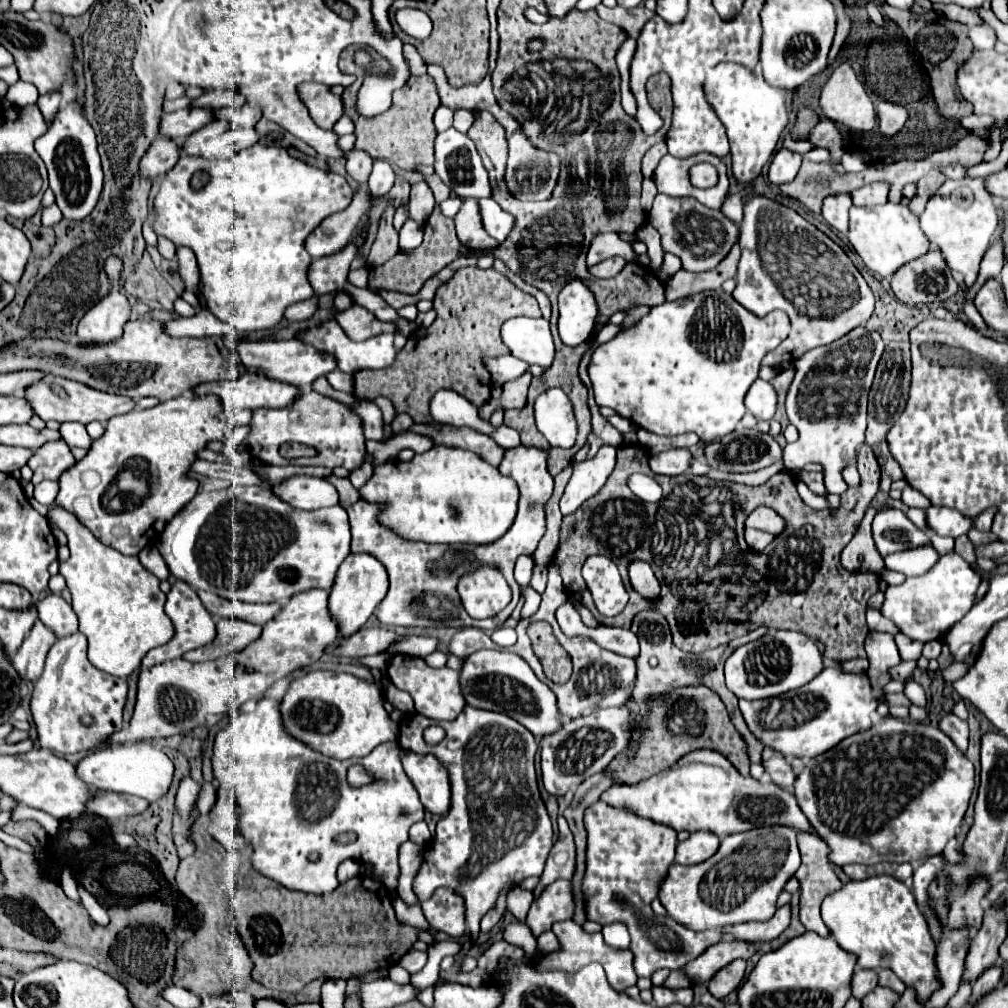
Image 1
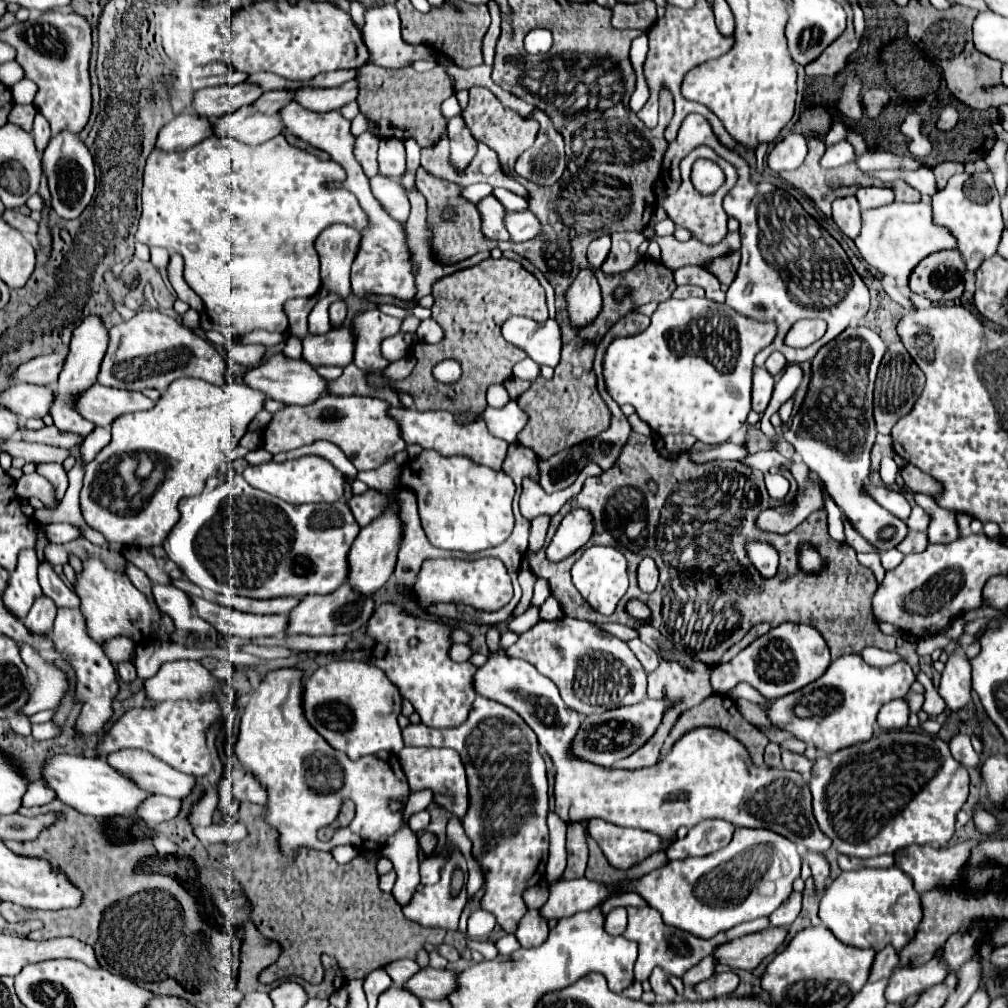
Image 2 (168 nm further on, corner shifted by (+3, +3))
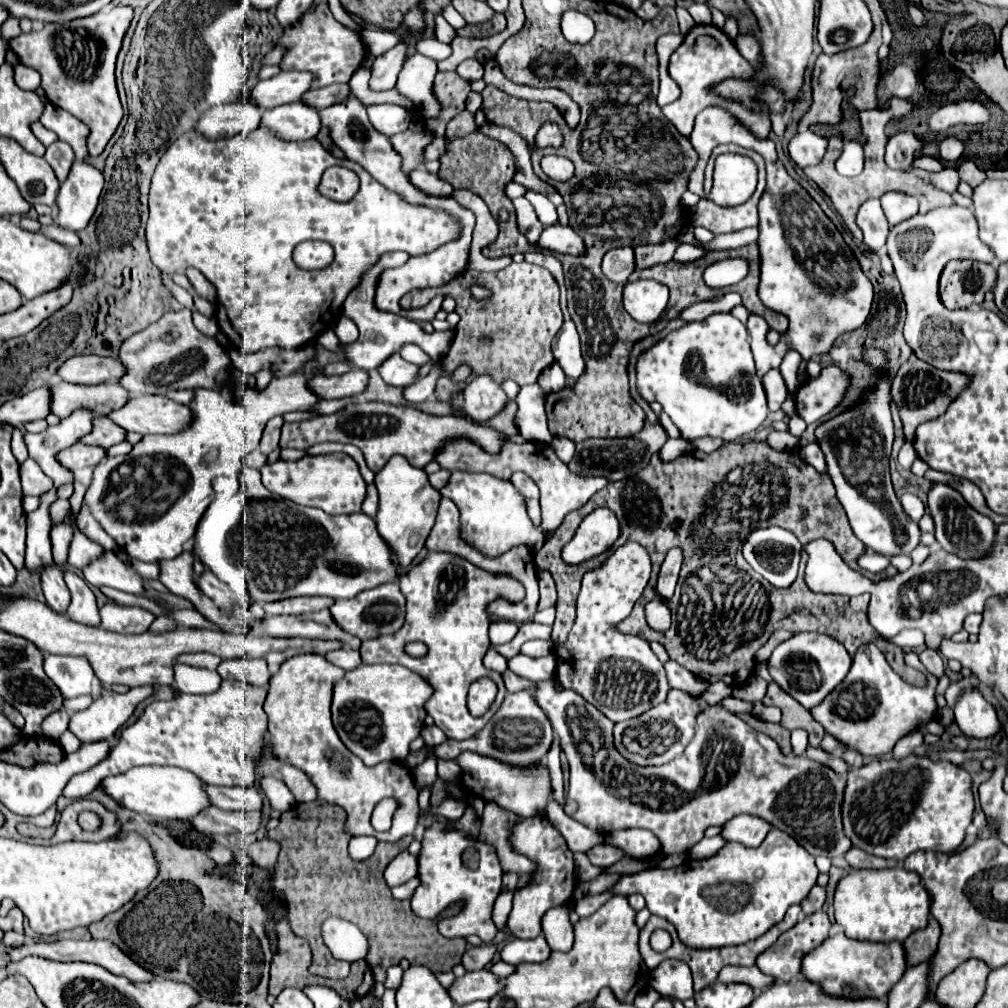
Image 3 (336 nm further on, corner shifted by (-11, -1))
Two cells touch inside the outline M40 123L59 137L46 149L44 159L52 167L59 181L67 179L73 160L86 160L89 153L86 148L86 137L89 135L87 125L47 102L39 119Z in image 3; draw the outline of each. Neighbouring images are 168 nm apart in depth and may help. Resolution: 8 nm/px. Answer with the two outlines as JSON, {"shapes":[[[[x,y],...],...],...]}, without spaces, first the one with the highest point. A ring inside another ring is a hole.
{"shapes":[[[[47,102],[39,119],[40,123],[57,135],[61,141],[68,143],[74,150],[75,158],[86,160],[89,153],[86,148],[86,137],[89,135],[87,125]]],[[[59,138],[52,145],[49,145],[43,157],[54,170],[59,183],[62,184],[67,179],[73,160],[75,160],[72,147]]]]}

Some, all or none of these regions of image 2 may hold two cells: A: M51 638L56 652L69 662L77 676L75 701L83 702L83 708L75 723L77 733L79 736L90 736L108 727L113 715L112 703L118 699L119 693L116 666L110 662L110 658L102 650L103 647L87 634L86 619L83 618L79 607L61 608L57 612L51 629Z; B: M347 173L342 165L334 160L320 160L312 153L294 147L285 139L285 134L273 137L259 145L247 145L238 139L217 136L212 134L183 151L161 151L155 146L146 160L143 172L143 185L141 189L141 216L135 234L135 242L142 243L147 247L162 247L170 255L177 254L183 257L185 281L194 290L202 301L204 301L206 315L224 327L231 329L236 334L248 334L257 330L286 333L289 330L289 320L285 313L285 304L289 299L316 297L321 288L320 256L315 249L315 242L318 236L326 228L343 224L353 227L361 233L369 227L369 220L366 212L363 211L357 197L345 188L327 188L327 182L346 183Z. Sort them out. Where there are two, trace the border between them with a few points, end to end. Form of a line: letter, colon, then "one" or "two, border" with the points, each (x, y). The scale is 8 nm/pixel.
A: one
B: one

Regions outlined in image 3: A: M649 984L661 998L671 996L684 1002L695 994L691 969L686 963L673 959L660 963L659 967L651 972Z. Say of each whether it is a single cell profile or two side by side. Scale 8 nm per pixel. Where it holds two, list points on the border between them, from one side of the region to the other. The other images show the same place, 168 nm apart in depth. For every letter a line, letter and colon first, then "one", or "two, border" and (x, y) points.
A: one

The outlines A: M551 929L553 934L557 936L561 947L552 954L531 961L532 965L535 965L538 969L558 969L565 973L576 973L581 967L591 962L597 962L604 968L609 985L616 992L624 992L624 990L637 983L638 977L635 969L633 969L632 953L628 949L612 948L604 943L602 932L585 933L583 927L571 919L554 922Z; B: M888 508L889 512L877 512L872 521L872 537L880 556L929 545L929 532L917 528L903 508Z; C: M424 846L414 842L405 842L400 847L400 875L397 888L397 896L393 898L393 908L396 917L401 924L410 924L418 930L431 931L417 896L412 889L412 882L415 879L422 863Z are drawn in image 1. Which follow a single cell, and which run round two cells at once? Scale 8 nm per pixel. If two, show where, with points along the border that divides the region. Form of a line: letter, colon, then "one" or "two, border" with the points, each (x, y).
A: one
B: one
C: two, border (397, 897), (408, 905), (419, 905)

